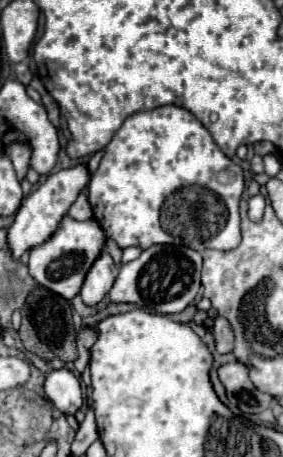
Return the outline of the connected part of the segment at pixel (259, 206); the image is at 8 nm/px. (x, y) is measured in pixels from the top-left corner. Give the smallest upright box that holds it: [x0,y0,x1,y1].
[249,194,265,220]

